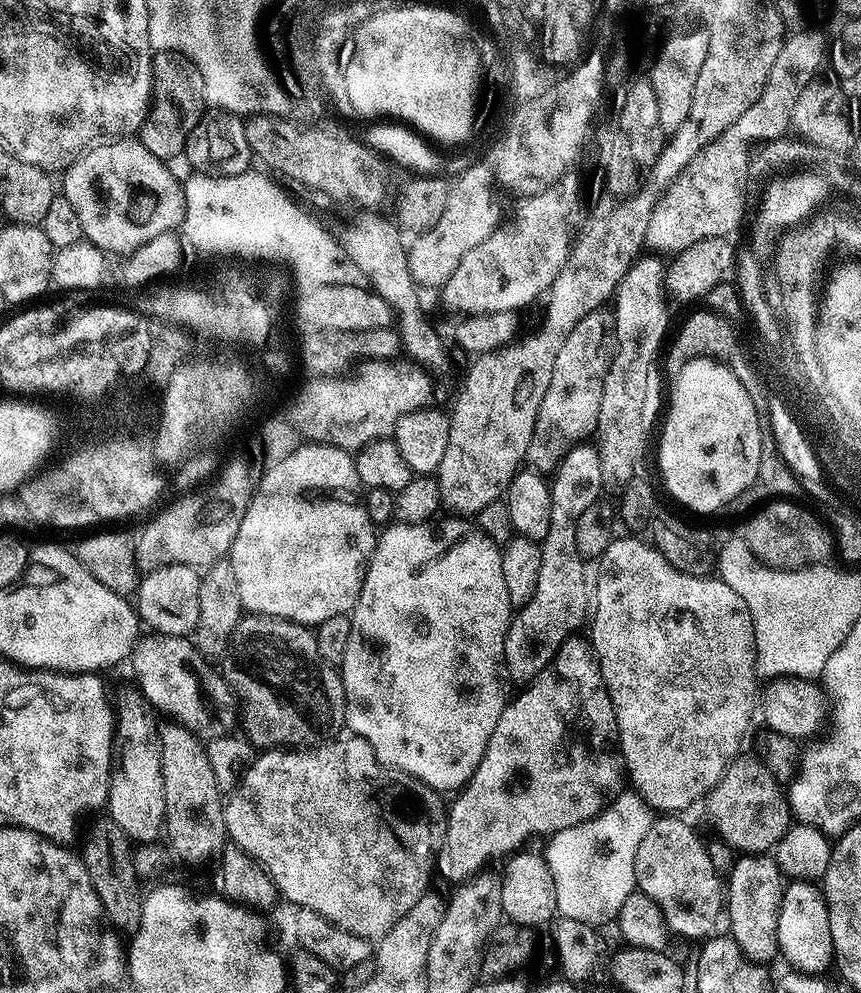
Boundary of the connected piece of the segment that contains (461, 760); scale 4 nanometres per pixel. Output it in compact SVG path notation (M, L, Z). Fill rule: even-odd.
M464 518L448 519L452 520L444 520L441 524L393 522L379 533L376 549L372 552L368 568L364 572L362 590L350 613L350 642L346 642L346 654L338 665L340 681L344 683L344 719L347 731L370 742L374 754L386 767L416 776L423 784L435 788L441 794L447 794L451 788L459 790L468 783L478 762L482 762L484 751L490 742L490 734L494 734L494 726L498 726L498 718L506 703L506 695L500 689L504 643L514 615L510 594L506 594L506 577L502 574L501 545L492 541L475 522Z

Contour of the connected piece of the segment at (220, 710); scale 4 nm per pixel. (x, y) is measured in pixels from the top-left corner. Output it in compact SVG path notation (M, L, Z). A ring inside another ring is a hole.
M144 634L136 642L130 657L135 683L157 713L165 712L168 718L183 728L189 728L201 741L207 742L227 736L238 724L237 701L232 689L219 675L208 669L209 661L200 655L195 643L183 636Z

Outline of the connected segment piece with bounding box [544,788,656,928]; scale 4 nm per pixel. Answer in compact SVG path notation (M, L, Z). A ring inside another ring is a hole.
M628 788L620 792L618 798L612 800L612 803L593 819L579 823L578 826L567 827L566 830L556 831L549 837L544 857L554 878L556 911L563 919L582 922L591 928L615 921L622 902L636 890L634 857L655 817L655 809L652 809L635 789Z

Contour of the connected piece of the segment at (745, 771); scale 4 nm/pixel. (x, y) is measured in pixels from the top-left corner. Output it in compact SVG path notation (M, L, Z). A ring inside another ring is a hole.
M741 754L729 762L722 778L708 791L702 807L708 811L709 822L720 835L717 837L728 848L740 854L768 854L788 833L790 809L785 789L770 774L764 761L752 756Z

